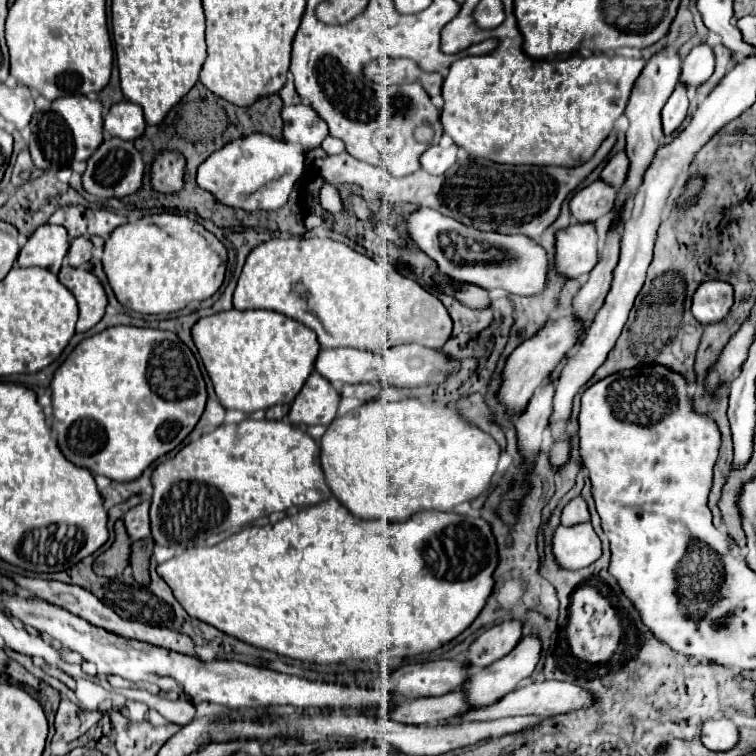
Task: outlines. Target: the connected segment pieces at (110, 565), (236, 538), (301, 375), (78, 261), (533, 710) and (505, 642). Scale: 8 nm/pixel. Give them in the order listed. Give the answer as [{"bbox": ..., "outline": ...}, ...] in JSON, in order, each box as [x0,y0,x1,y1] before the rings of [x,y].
[{"bbox":[92,520,130,578],"outline":[[[118,520],[114,524],[114,544],[94,560],[92,568],[98,576],[116,578],[128,566],[128,558],[130,558],[130,538],[126,534],[122,520]]]},{"bbox":[151,498,498,664],"outline":[[[328,498],[320,504],[312,506],[292,506],[284,510],[285,517],[278,520],[276,524],[266,524],[258,527],[254,522],[248,526],[236,528],[230,526],[220,534],[212,534],[206,538],[204,546],[192,546],[192,548],[170,548],[170,546],[160,546],[154,542],[154,549],[151,558],[158,562],[156,572],[158,576],[172,588],[176,600],[182,604],[182,608],[192,616],[198,618],[220,632],[234,636],[250,646],[264,648],[270,652],[276,652],[280,656],[288,656],[294,660],[302,662],[314,662],[314,664],[334,664],[334,662],[344,662],[346,658],[358,658],[358,660],[368,660],[368,658],[378,658],[380,654],[396,656],[396,658],[410,658],[418,656],[422,652],[432,652],[440,648],[442,644],[450,642],[456,638],[460,632],[464,632],[474,618],[480,614],[484,608],[492,586],[494,586],[494,568],[498,564],[498,550],[496,550],[496,540],[492,536],[492,530],[488,522],[482,518],[470,518],[470,516],[460,516],[454,512],[418,512],[406,522],[386,522],[386,520],[360,520],[352,516],[336,498]]]},{"bbox":[192,308,320,414],"outline":[[[232,308],[200,318],[192,326],[192,340],[220,404],[244,414],[260,408],[266,410],[276,404],[292,404],[314,370],[314,362],[320,352],[316,334],[308,326],[272,310]]]},{"bbox":[66,238,92,266],"outline":[[[76,238],[70,244],[66,262],[70,266],[82,266],[82,264],[86,264],[90,260],[90,256],[92,256],[92,242],[88,238]]]},{"bbox":[456,680,594,720],"outline":[[[544,680],[544,682],[530,682],[528,686],[514,690],[510,694],[506,694],[502,700],[466,712],[464,716],[456,718],[456,720],[494,720],[494,718],[506,718],[506,716],[524,716],[524,714],[538,714],[538,716],[558,716],[558,714],[566,714],[572,710],[582,710],[582,708],[590,708],[590,704],[594,704],[594,696],[590,690],[580,688],[576,684],[570,682],[556,682],[556,680]]]},{"bbox":[468,620,522,666],"outline":[[[506,620],[494,628],[486,630],[472,642],[470,654],[468,654],[468,664],[488,666],[488,664],[500,660],[502,656],[506,656],[510,652],[510,648],[514,648],[518,644],[520,638],[522,638],[522,622]]]}]

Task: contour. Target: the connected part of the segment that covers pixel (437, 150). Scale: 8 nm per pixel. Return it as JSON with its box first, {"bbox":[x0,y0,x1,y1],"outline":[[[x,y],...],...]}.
{"bbox":[420,144,456,174],"outline":[[[452,144],[450,148],[442,148],[442,146],[430,146],[422,156],[420,156],[420,164],[426,172],[430,174],[444,174],[452,164],[456,162],[456,146]]]}

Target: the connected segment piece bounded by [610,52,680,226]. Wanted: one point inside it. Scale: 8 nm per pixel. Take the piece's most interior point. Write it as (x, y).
(656, 83)

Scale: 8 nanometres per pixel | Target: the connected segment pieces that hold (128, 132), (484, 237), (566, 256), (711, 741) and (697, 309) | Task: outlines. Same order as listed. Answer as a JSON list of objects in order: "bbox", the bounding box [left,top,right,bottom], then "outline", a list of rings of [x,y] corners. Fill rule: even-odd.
[{"bbox":[104,100,146,140],"outline":[[[122,100],[110,108],[104,118],[104,130],[120,140],[136,140],[146,128],[142,108],[134,102]]]},{"bbox":[404,208,548,296],"outline":[[[418,208],[416,212],[408,214],[404,218],[404,228],[416,246],[438,262],[440,272],[454,280],[470,282],[486,290],[494,290],[498,286],[510,294],[520,296],[532,296],[544,290],[548,258],[544,248],[526,236],[478,232],[448,216],[442,216],[432,208]]]},{"bbox":[556,222,598,278],"outline":[[[572,222],[568,228],[562,228],[556,232],[556,272],[564,278],[578,278],[582,274],[588,274],[596,260],[598,260],[598,236],[596,236],[596,226],[594,224],[580,224]]]},{"bbox":[698,720,738,750],"outline":[[[706,720],[698,732],[702,744],[710,750],[730,750],[738,742],[738,728],[732,720]]]},{"bbox":[692,280,734,324],"outline":[[[708,280],[704,282],[692,302],[692,314],[700,324],[714,324],[720,322],[734,304],[734,290],[728,282],[722,280]]]}]

